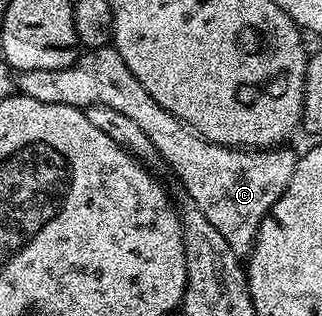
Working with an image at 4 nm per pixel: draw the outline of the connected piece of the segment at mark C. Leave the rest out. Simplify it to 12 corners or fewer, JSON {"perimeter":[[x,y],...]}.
{"perimeter":[[113,45],[21,71],[44,104],[107,105],[148,136],[239,256],[284,196],[290,148],[206,141]]}

